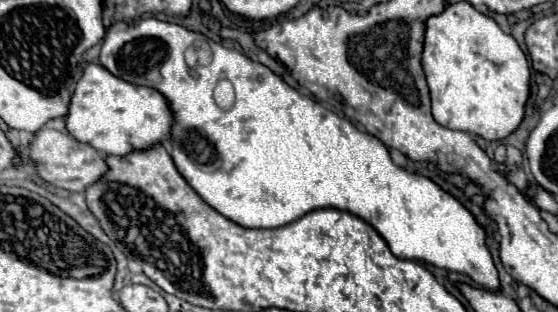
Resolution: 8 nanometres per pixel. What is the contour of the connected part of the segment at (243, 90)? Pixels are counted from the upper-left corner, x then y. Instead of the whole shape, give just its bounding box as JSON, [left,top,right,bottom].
[99,18,501,292]

